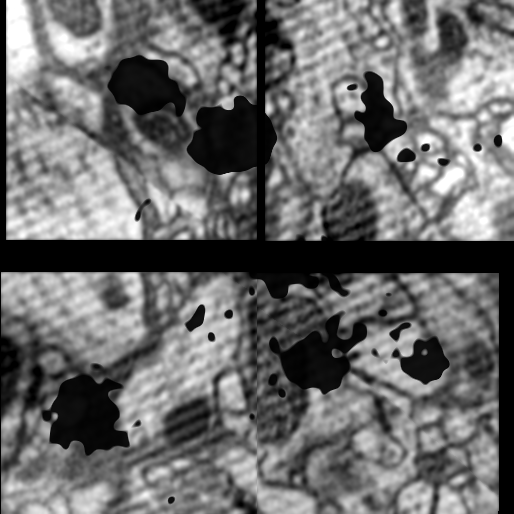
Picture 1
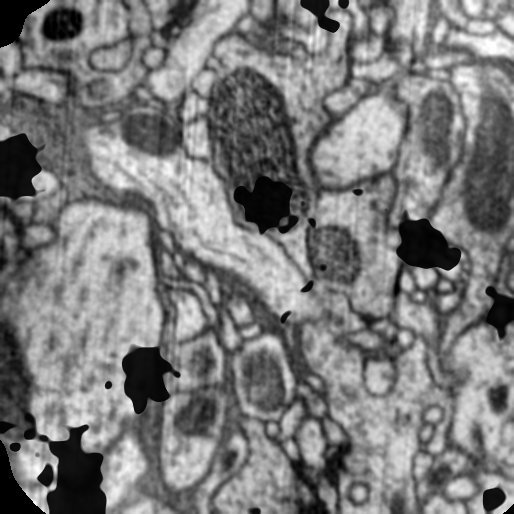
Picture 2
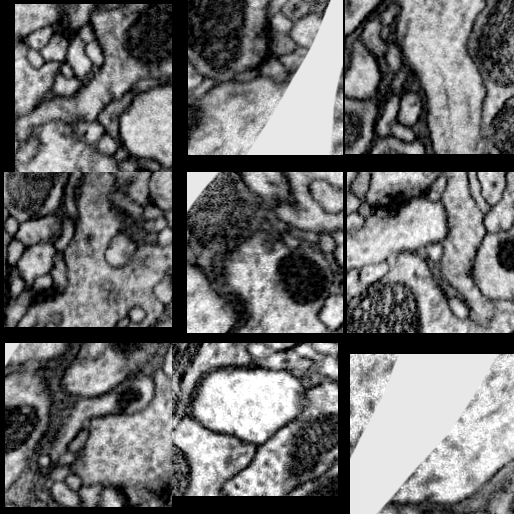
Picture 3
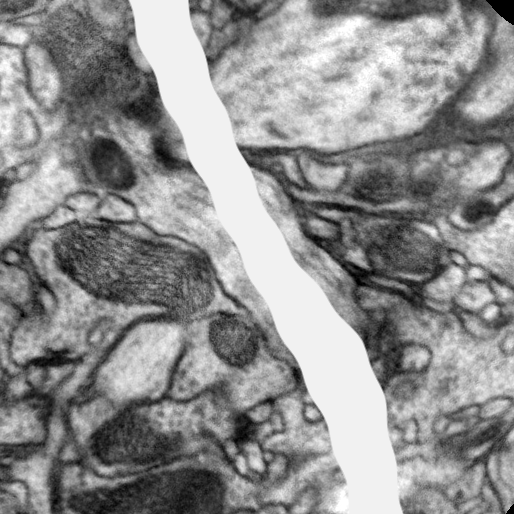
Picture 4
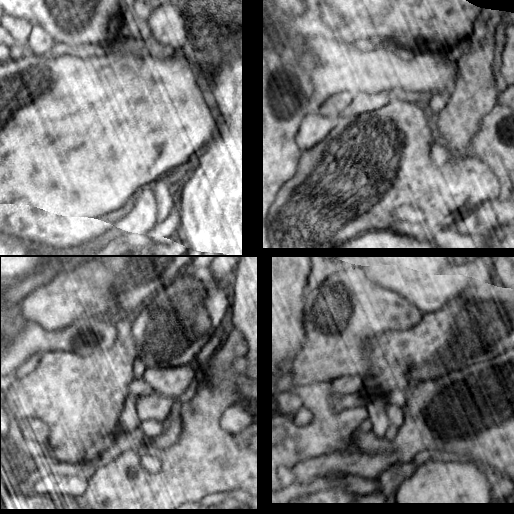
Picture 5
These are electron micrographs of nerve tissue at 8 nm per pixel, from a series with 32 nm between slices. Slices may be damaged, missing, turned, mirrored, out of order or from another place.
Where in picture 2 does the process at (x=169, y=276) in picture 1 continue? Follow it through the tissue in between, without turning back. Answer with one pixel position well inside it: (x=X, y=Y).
(x=193, y=272)

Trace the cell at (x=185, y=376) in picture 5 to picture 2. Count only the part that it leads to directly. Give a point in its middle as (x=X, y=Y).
(x=296, y=413)

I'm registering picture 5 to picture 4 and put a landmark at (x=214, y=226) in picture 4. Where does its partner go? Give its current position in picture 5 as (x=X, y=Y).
(x=220, y=208)

